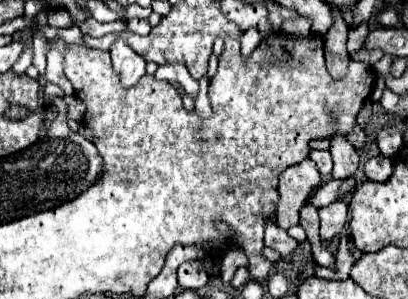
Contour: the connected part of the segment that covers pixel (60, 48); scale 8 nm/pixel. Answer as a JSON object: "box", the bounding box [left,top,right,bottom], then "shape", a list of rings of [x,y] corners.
{"box":[46,37,74,95],"shape":[[[60,37],[52,39],[51,42],[53,45],[46,55],[46,79],[48,79],[50,83],[60,85],[66,95],[72,95],[72,93],[74,93],[72,83],[70,83],[70,81],[66,79],[66,75],[64,75],[64,53],[66,53],[68,45],[66,45]]]}

